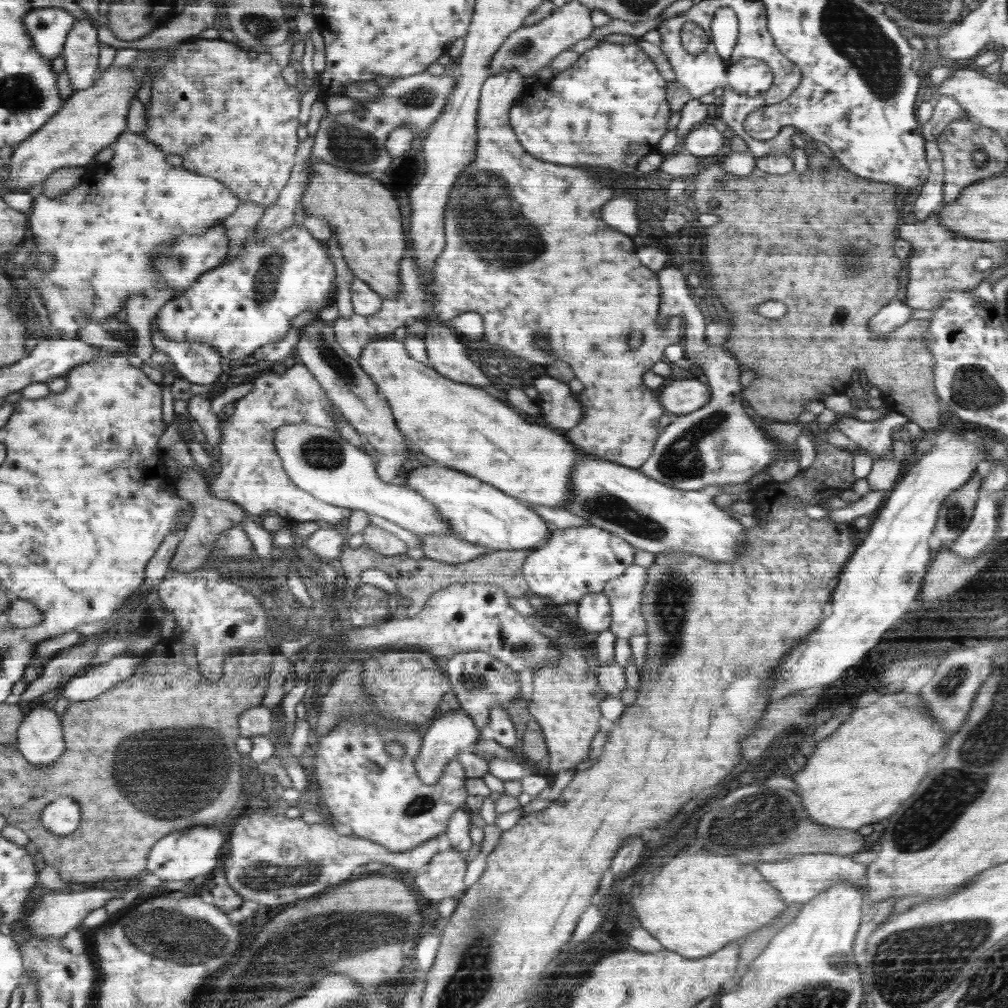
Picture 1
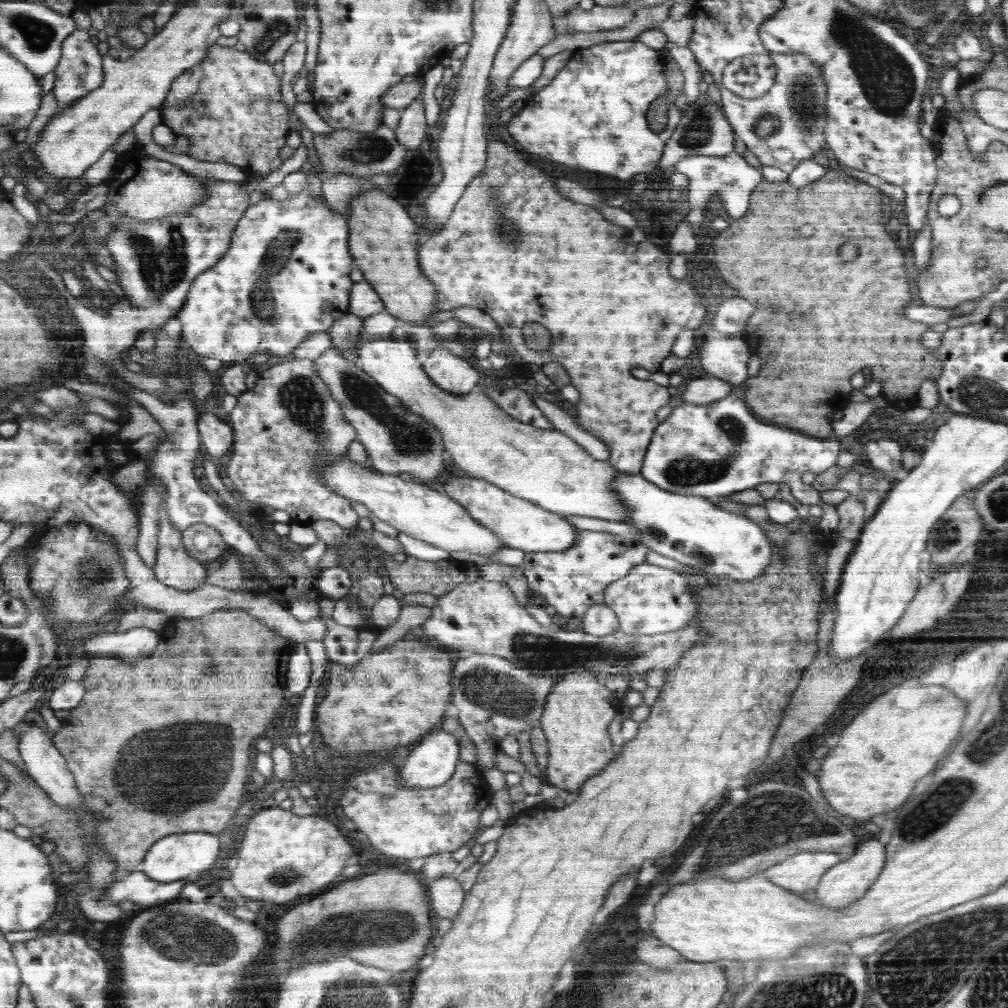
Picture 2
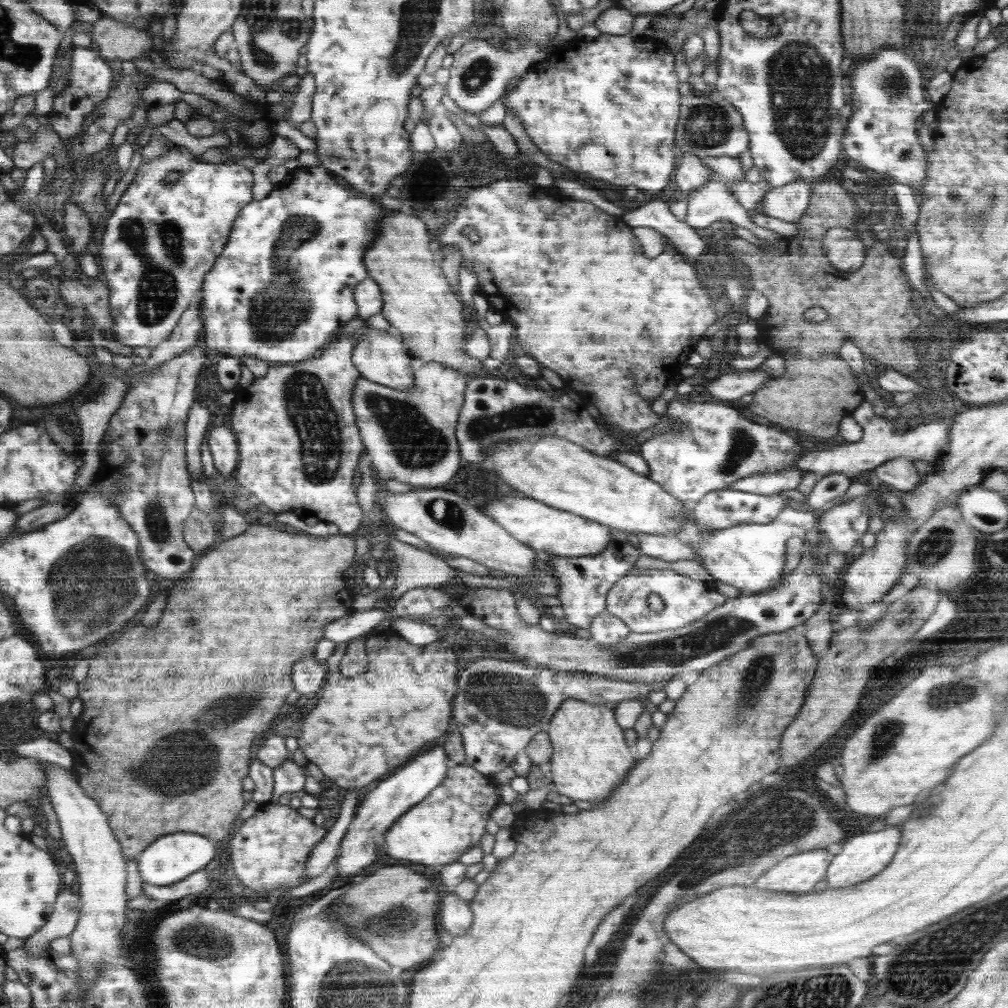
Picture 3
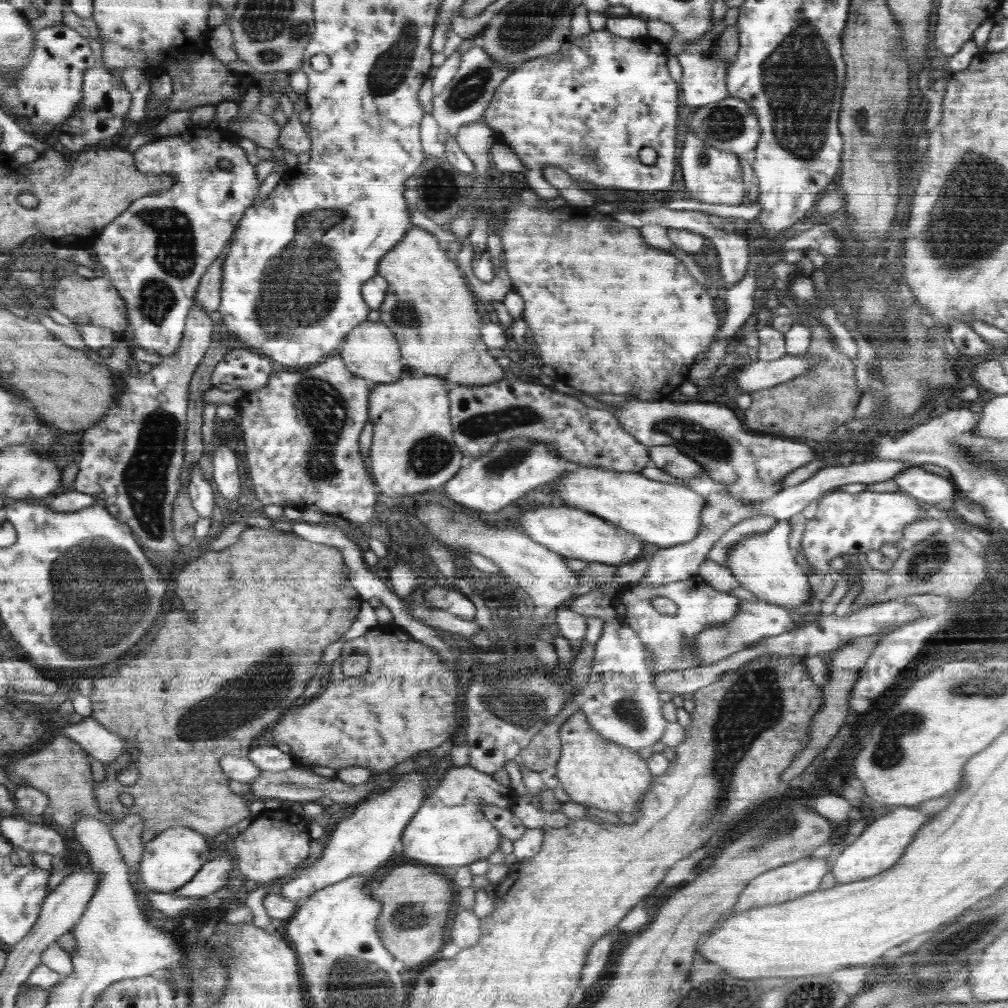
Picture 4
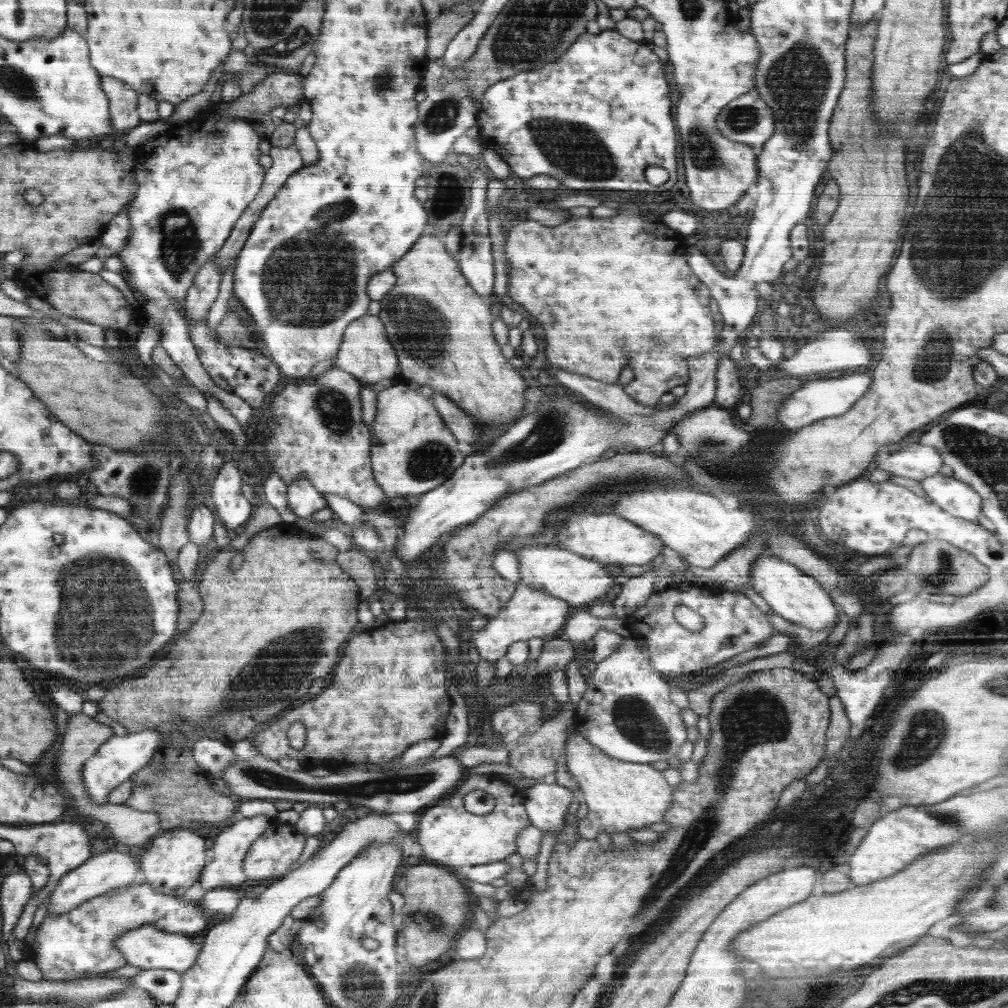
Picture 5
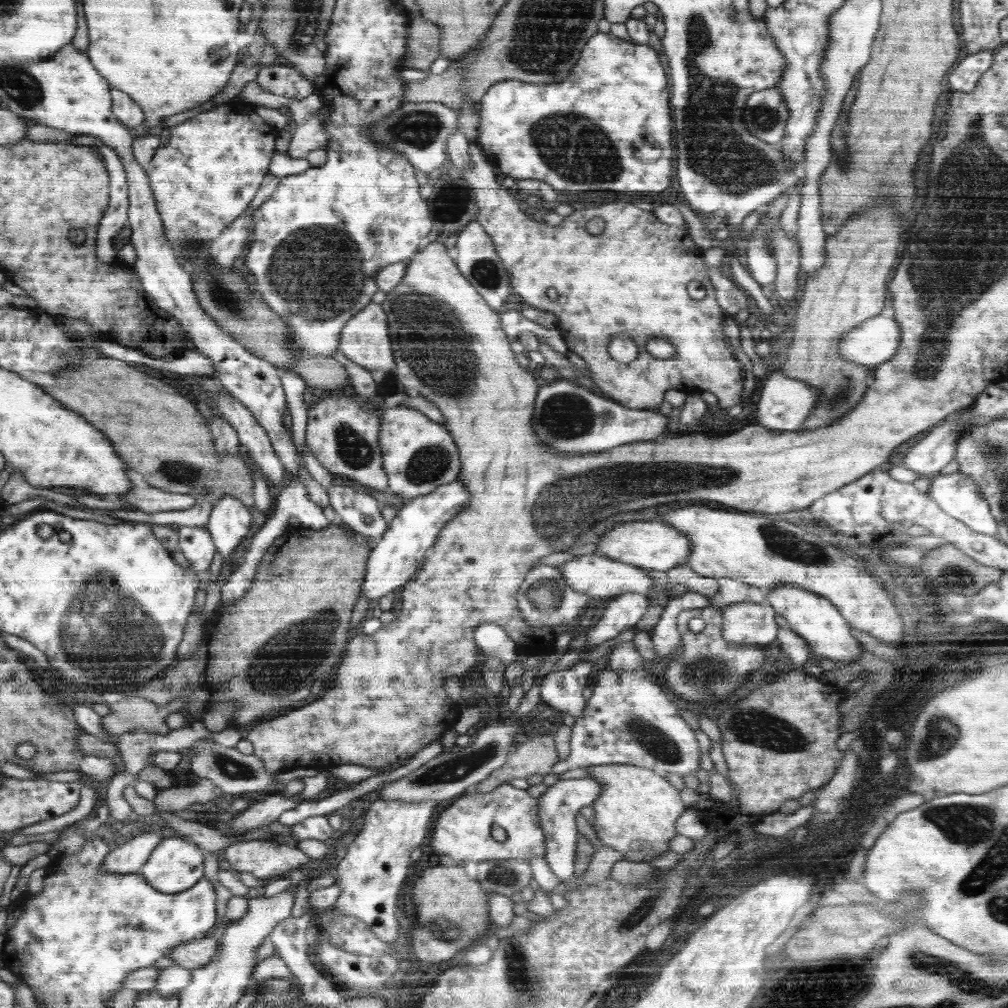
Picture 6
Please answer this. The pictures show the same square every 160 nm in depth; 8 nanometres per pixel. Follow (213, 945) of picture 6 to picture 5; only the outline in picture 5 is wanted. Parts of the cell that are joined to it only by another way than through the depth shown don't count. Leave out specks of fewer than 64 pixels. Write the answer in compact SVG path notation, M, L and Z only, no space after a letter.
M142 925L138 929L128 932L124 937L116 940L117 950L120 950L128 959L130 966L139 966L141 970L164 969L183 973L188 970L200 954L200 943L192 943L186 935L166 934L152 925Z

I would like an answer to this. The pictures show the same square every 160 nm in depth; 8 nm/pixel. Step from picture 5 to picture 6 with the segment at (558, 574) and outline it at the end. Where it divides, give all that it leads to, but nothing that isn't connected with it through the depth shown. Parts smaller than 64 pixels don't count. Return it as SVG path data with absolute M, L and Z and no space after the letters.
M586 552L585 555L576 555L572 560L558 565L557 569L562 578L573 586L572 590L583 592L585 595L588 594L590 599L615 597L627 592L642 593L648 596L655 583L655 580L641 567L592 552Z

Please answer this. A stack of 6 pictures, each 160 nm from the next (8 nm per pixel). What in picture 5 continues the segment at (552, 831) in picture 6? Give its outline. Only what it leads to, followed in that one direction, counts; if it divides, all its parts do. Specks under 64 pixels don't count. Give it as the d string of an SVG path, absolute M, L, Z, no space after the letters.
M538 780L537 784L527 788L526 806L529 811L531 825L545 831L553 831L555 835L562 830L568 805L573 798L581 798L580 791L572 793L569 789Z

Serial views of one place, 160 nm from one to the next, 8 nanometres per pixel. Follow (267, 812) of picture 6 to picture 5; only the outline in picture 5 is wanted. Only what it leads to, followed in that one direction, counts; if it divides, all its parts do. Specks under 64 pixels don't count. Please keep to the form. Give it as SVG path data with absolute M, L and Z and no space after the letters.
M264 814L234 820L234 824L232 824L230 828L226 828L226 830L216 838L214 846L211 848L211 861L205 866L202 877L198 880L197 885L200 886L204 892L218 887L240 888L240 886L244 886L244 881L248 878L243 869L243 858L245 857L248 847L259 837L259 834L262 834L262 831L266 830L268 825L268 816Z

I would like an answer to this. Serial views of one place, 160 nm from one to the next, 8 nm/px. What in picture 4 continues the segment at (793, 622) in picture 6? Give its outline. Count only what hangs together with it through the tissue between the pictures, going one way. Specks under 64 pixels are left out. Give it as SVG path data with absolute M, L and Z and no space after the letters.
M779 520L769 532L744 537L730 552L727 566L742 588L753 592L758 599L790 610L808 606L813 594L810 579L806 578L804 570L794 562L794 554L790 550L791 546L788 546L788 538L791 536L790 522Z

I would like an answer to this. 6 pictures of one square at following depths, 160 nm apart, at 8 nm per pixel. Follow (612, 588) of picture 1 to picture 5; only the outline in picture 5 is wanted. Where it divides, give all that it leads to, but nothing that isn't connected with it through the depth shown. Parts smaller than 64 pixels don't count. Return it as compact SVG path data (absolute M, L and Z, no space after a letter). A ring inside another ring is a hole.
M679 586L664 592L653 592L644 606L624 618L623 624L643 641L646 655L659 673L672 676L693 674L719 662L734 658L742 652L758 648L773 636L776 630L762 610L742 593L722 591L718 594L700 587ZM676 606L686 606L704 618L700 632L690 632L674 617Z

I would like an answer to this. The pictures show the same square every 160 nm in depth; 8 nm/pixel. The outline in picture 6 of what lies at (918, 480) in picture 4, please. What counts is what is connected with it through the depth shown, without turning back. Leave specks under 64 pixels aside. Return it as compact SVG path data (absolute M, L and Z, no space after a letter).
M956 472L931 479L929 495L938 506L976 532L996 535L997 522L978 485L969 476Z

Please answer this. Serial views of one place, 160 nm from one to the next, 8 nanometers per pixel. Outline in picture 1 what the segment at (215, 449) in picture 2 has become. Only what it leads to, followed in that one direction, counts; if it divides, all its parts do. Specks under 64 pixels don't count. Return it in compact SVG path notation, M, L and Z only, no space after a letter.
M194 395L188 399L187 409L190 416L201 426L202 432L206 434L206 447L214 448L220 442L221 432L218 416L212 412L210 407L211 398L207 395Z

